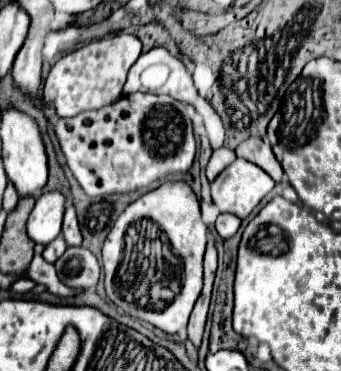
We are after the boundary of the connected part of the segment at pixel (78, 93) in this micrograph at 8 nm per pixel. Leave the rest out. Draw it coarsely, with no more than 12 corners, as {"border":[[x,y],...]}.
{"border":[[114,34],[62,56],[44,100],[68,118],[122,94],[142,42]]}

